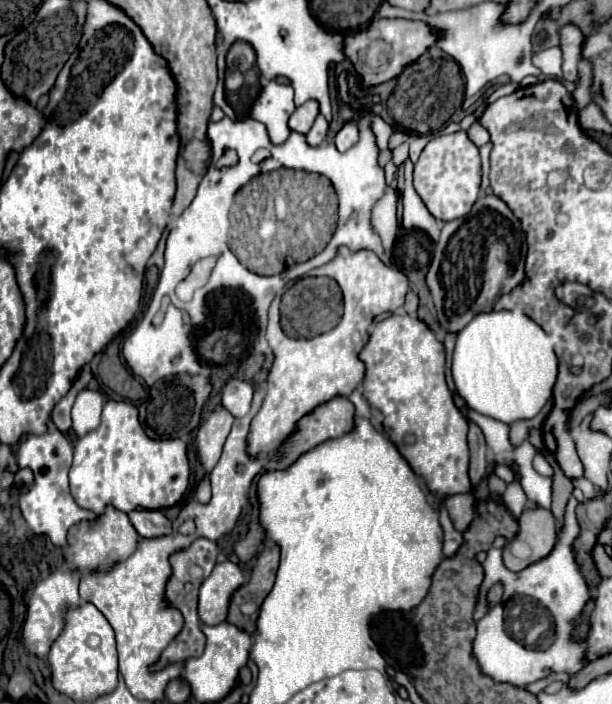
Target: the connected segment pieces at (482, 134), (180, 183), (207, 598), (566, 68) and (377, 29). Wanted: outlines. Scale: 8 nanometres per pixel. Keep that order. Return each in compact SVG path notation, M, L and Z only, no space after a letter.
M473 123L473 125L469 127L467 135L469 135L469 139L471 139L477 147L481 147L481 145L489 143L489 131L487 131L485 127L481 127L479 123Z
M179 157L177 159L177 193L175 193L175 201L173 201L173 211L175 213L183 211L193 201L199 183L201 183L201 175L191 173L185 167L185 161Z
M223 561L215 565L213 573L203 581L199 589L199 619L207 625L223 623L227 617L231 595L243 583L243 571L235 563Z
M567 23L559 29L559 47L563 53L563 79L577 81L577 63L581 59L581 45L583 45L583 33L579 27Z
M373 19L367 29L349 33L343 41L343 53L355 65L355 71L361 77L361 89L369 89L373 85L395 79L401 69L417 57L421 57L433 43L437 35L423 21L407 21L407 19Z

